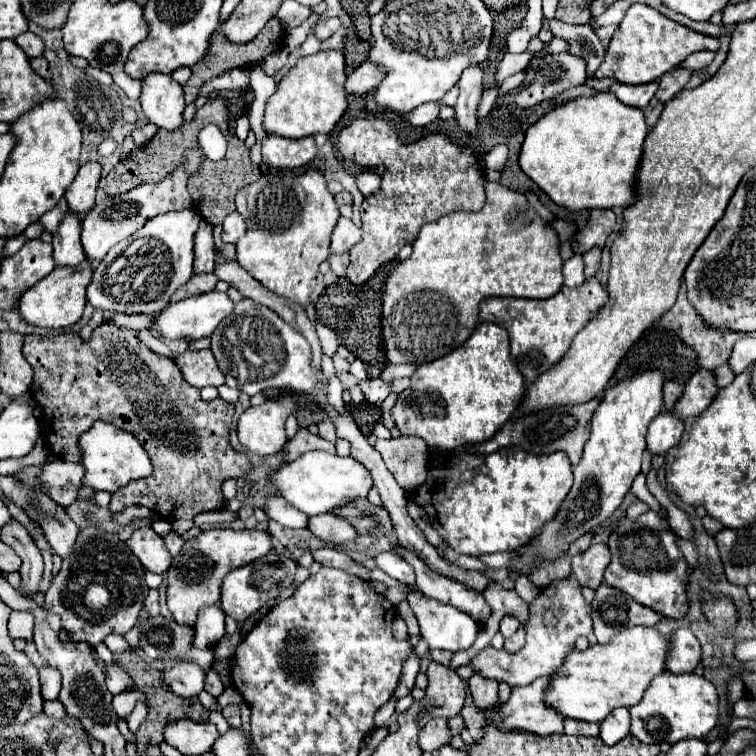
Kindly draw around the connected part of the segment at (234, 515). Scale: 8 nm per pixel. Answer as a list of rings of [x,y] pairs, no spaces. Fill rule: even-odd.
[[[228,510],[205,512],[194,517],[193,522],[195,527],[201,527],[206,523],[231,523],[233,520],[239,518],[238,512],[231,512]]]

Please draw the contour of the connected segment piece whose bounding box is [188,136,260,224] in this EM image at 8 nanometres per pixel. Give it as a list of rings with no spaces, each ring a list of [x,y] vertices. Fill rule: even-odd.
[[[228,136],[228,154],[220,160],[220,162],[210,162],[204,160],[202,168],[198,174],[194,174],[188,180],[188,192],[194,200],[194,208],[200,212],[200,216],[210,222],[210,224],[222,224],[224,218],[234,212],[234,196],[240,188],[256,182],[260,178],[260,170],[258,166],[252,164],[250,156],[248,156],[248,148],[246,144],[242,144],[238,138]]]

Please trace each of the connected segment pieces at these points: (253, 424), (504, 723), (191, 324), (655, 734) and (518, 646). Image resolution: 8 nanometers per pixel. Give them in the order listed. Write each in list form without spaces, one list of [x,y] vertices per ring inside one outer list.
[[[286,394],[282,400],[276,402],[264,402],[256,408],[248,408],[240,418],[236,426],[236,434],[240,444],[258,456],[276,454],[286,444],[286,432],[284,422],[288,414],[296,410],[296,404],[290,394]]]
[[[538,678],[532,684],[512,688],[512,696],[500,708],[500,718],[496,724],[500,730],[524,730],[538,736],[548,736],[562,732],[564,718],[546,706],[546,690],[550,688],[550,678]]]
[[[210,290],[210,292],[198,294],[198,296],[186,298],[182,302],[168,304],[166,310],[162,310],[160,314],[156,314],[152,318],[150,330],[162,334],[168,340],[186,340],[186,342],[192,342],[192,340],[210,336],[214,332],[214,328],[224,320],[224,316],[228,316],[232,312],[232,308],[234,308],[234,302],[228,298],[226,292]]]
[[[658,674],[648,690],[644,692],[644,698],[640,704],[630,708],[632,714],[632,736],[638,738],[644,744],[676,744],[686,738],[698,738],[704,740],[718,724],[720,716],[720,700],[718,700],[718,690],[716,686],[696,674]]]
[[[518,628],[514,636],[506,638],[504,650],[506,652],[520,652],[524,648],[524,644],[526,644],[526,632],[524,632],[524,628]]]

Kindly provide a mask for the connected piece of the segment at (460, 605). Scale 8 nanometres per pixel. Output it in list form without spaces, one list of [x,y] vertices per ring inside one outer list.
[[[394,542],[394,550],[400,552],[402,558],[414,568],[416,590],[442,604],[456,606],[458,610],[470,614],[478,624],[484,624],[490,618],[492,610],[482,594],[474,594],[474,590],[466,590],[466,586],[462,586],[460,582],[454,582],[452,578],[444,578],[442,574],[430,570],[414,552],[404,550],[402,546],[398,546],[398,542]]]

